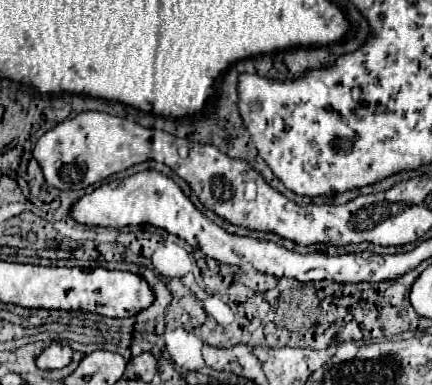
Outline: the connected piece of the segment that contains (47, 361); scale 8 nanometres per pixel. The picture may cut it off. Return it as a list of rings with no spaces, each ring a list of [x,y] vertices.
[[[51,343],[37,357],[37,367],[39,369],[61,369],[61,367],[65,367],[65,365],[71,363],[71,357],[73,357],[73,349],[69,345]]]

